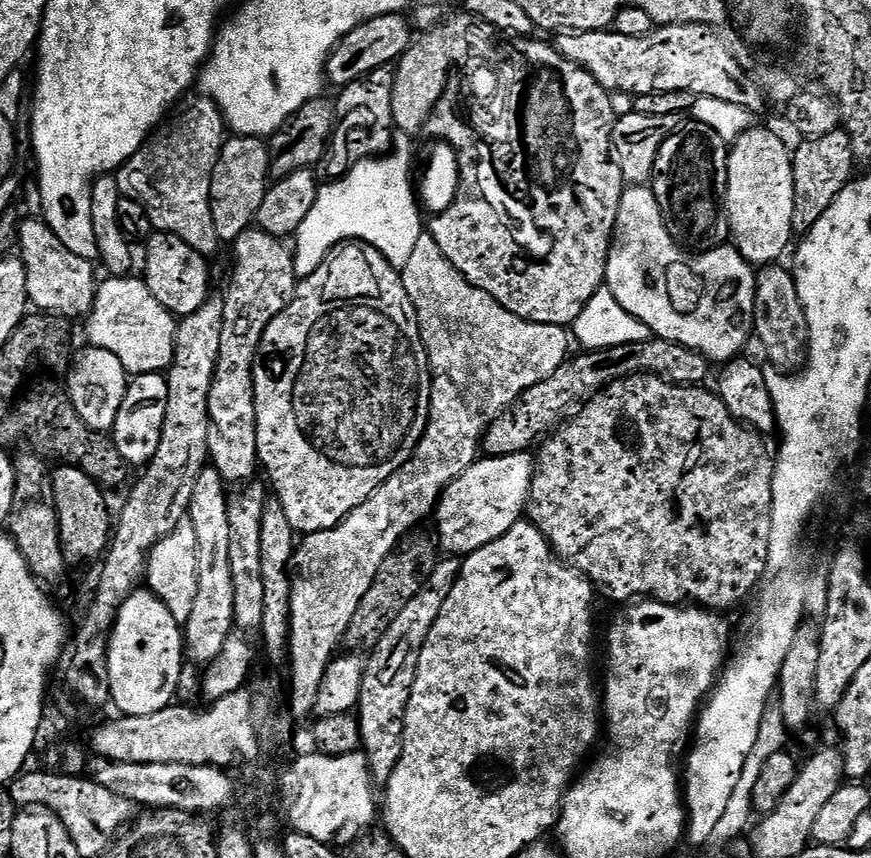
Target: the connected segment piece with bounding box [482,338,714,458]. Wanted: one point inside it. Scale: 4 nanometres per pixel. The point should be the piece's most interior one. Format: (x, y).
(539, 411)

